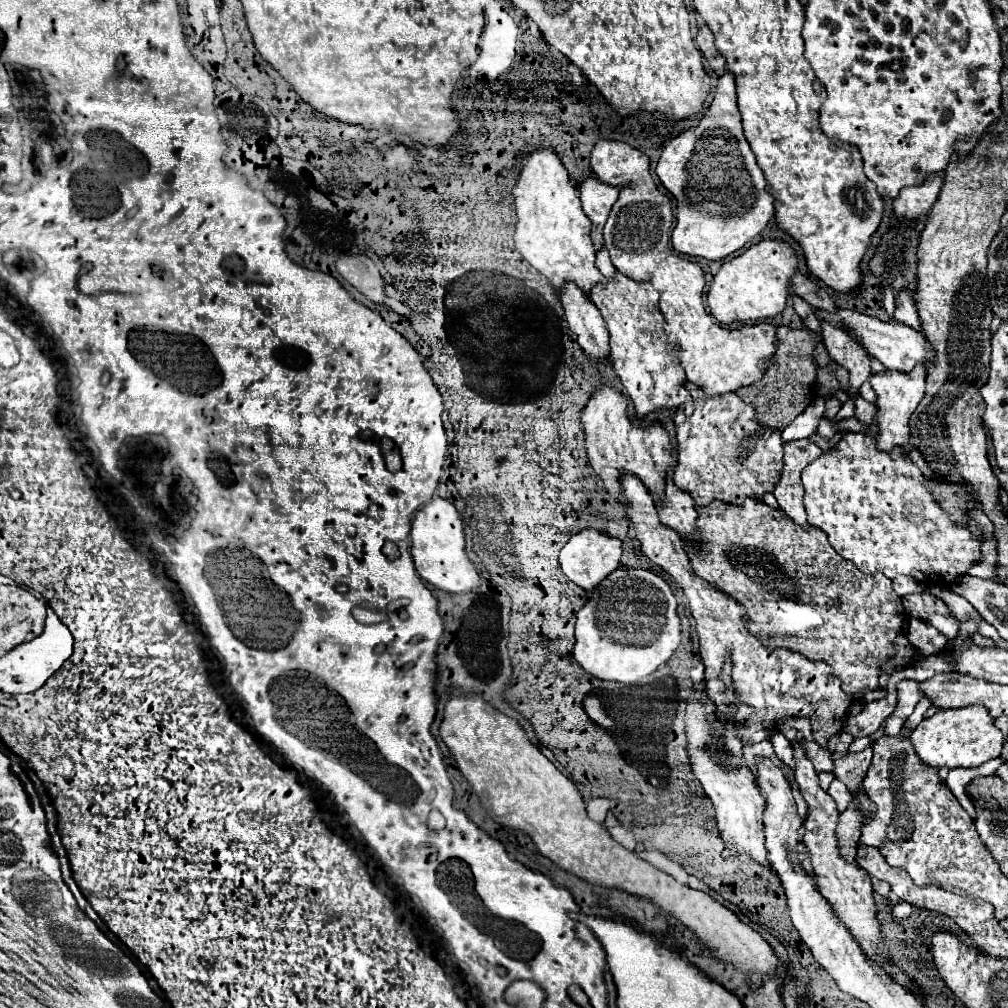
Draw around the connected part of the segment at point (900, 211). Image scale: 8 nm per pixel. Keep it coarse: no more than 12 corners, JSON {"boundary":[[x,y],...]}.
{"boundary":[[942,174],[918,188],[902,188],[894,200],[898,218],[928,214],[942,188]]}

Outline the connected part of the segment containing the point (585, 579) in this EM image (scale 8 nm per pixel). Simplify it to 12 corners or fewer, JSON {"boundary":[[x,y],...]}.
{"boundary":[[594,528],[560,550],[562,572],[594,590],[620,566],[622,542]]}

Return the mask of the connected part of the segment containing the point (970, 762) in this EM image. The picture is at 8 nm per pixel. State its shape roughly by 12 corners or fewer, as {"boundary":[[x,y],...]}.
{"boundary":[[982,706],[942,710],[910,736],[932,768],[998,758],[1004,734]]}

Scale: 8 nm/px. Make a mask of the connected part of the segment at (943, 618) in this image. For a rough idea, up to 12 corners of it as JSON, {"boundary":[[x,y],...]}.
{"boundary":[[928,592],[902,598],[910,616],[926,620],[946,638],[960,622]]}

